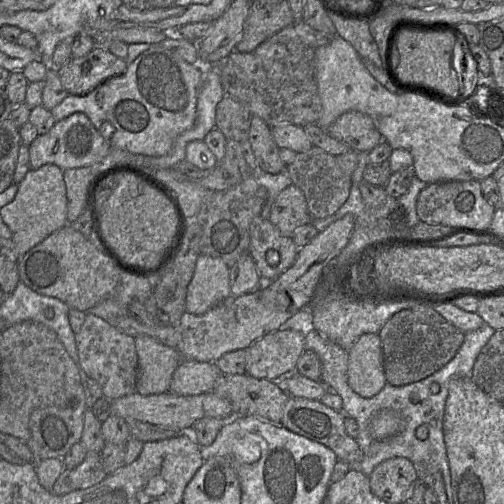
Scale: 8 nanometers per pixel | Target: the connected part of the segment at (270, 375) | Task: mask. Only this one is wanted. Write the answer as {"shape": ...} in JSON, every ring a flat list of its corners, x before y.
{"shape":[[280,329,246,349,246,373,257,379,277,381,293,372,305,350,305,332]]}

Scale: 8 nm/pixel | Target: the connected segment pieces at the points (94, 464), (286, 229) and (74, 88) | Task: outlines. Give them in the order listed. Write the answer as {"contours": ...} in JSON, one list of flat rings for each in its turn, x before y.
{"contours":[[[87,451,79,465,62,470,51,491,56,495,63,495,74,490,89,488,101,482,106,476,100,452]],[[294,184,285,188,275,199,268,220,287,237,292,237,298,227,310,223,303,192]],[[96,46,85,56,70,58,57,69,68,94,86,95,107,79,125,72,128,63,103,46]]]}

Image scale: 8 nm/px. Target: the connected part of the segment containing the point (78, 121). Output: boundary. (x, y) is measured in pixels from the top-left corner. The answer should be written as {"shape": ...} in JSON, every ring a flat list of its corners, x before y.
{"shape":[[76,112,56,121,46,134,38,135,29,145,30,169,36,170,46,164,57,165,62,170,93,164,105,165,105,159,110,151,109,140,102,136,84,113]]}

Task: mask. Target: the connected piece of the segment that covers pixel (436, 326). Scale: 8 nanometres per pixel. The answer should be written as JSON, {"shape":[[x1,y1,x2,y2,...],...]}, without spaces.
{"shape":[[418,303,413,308,394,314,380,330,379,337,386,381,392,386,403,386,425,379,444,367,461,347,465,333,437,313,431,305]]}

